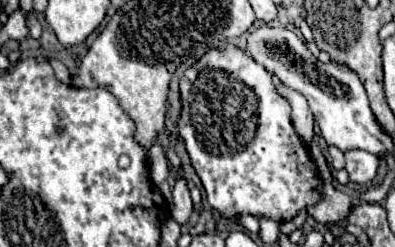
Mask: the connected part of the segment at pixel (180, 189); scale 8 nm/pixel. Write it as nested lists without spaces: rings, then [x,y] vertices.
[[[181,177],[181,179],[175,183],[175,187],[173,187],[173,203],[175,203],[175,209],[173,209],[171,215],[173,215],[173,219],[175,219],[179,225],[183,225],[183,223],[189,219],[191,211],[193,211],[191,197],[189,197],[189,189],[187,189],[183,177]]]

